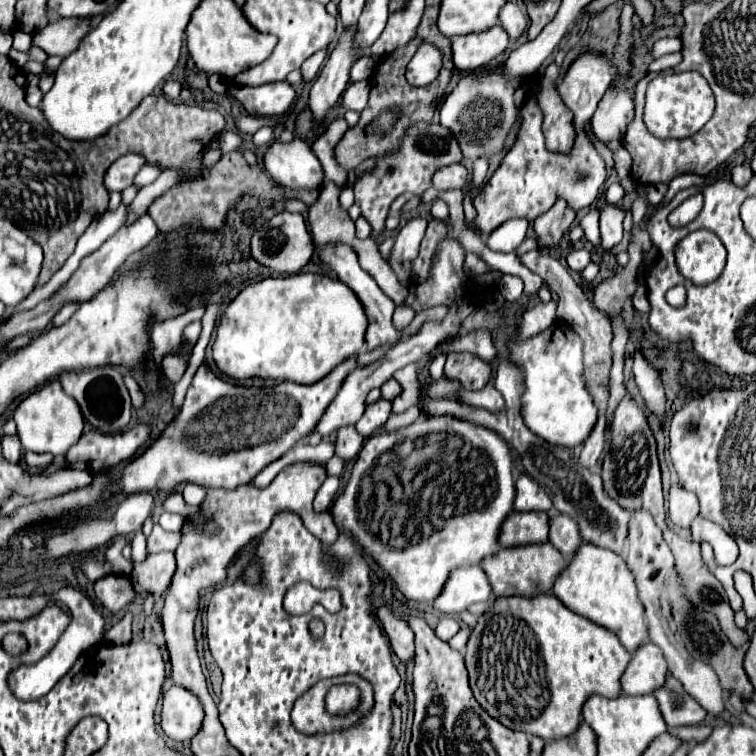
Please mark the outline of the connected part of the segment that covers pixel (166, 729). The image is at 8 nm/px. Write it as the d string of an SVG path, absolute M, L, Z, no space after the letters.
M172 686L162 696L162 732L176 742L190 742L192 736L200 730L204 712L188 690Z

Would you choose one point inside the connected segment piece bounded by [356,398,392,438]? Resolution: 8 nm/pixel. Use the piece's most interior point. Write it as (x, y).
(375, 415)

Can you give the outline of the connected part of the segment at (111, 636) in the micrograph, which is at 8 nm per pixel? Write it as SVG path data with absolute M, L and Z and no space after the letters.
M127 612L126 616L124 616L124 620L120 620L114 628L110 628L110 630L106 632L104 644L116 644L116 646L128 644L132 638L132 621L132 614Z

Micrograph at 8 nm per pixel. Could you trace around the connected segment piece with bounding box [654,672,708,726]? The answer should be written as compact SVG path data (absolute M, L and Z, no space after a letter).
M668 672L666 682L654 692L660 712L668 726L694 726L704 722L706 710L680 686L680 682Z

